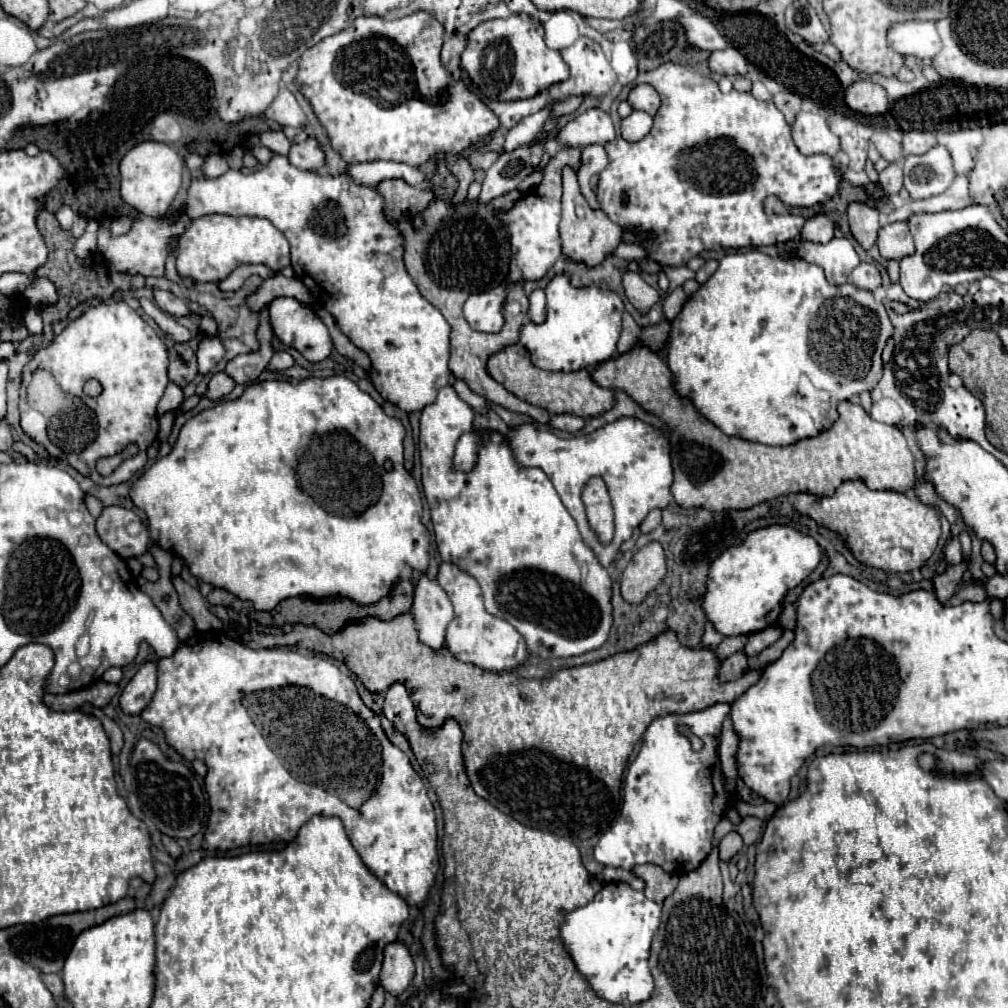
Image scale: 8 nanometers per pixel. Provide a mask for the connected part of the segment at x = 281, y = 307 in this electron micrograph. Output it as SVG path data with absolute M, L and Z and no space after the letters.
M274 298L268 304L268 312L270 312L270 322L272 328L276 330L276 336L286 344L286 346L294 346L306 360L310 362L320 362L324 358L330 356L332 350L332 340L328 336L328 328L322 324L322 320L314 314L314 310L306 304L300 304L294 298Z

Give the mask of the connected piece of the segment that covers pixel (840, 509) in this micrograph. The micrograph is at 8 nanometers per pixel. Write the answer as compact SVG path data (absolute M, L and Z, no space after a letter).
M860 480L842 482L830 498L794 494L788 496L788 500L792 500L798 514L808 516L818 526L836 532L860 564L886 572L912 572L922 568L936 550L940 538L940 520L934 508L914 502L908 494L890 490L874 492Z

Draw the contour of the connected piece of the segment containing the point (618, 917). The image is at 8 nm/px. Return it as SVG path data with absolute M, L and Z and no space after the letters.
M606 882L600 888L600 892L596 892L592 902L576 910L562 912L564 922L560 926L560 940L568 950L570 958L574 960L578 972L588 980L588 984L600 998L622 1006L632 1006L648 1000L654 990L654 980L648 968L648 956L650 956L652 936L660 926L660 914L662 914L662 906L648 900L644 892L634 890L626 882Z

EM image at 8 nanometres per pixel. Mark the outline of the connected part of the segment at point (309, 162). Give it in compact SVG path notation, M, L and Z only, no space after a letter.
M310 136L306 142L292 144L288 160L296 168L310 170L310 172L326 166L326 154L324 154L324 150L320 148L320 142L314 136Z

